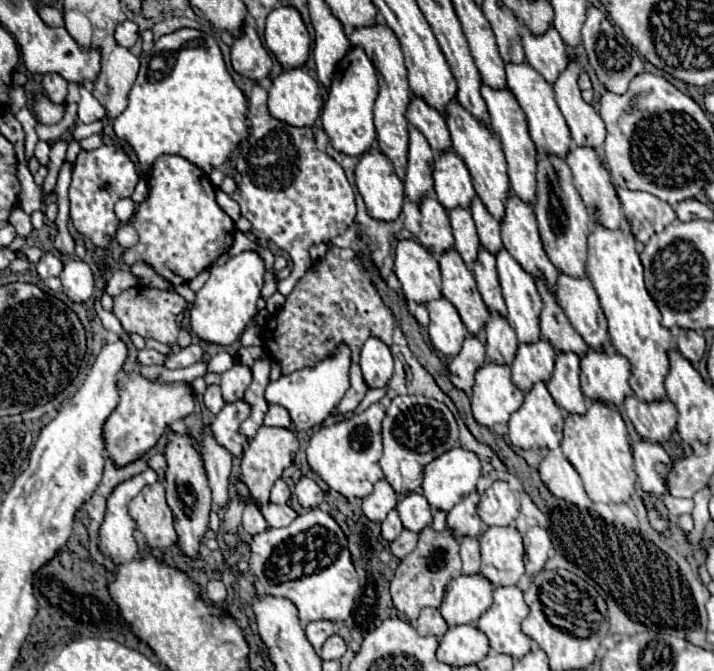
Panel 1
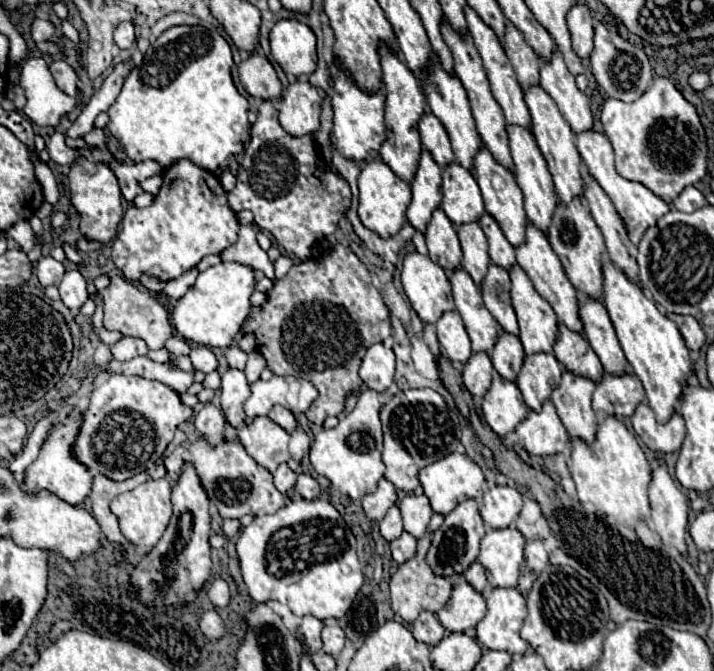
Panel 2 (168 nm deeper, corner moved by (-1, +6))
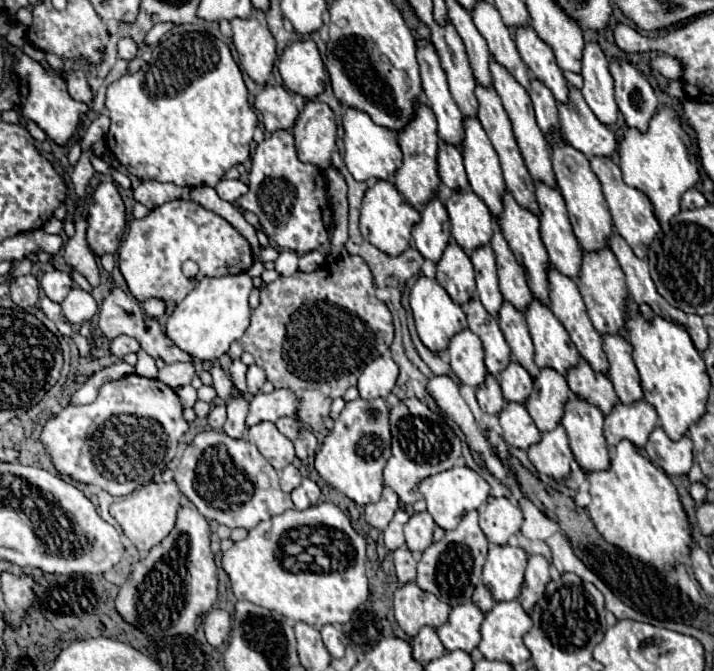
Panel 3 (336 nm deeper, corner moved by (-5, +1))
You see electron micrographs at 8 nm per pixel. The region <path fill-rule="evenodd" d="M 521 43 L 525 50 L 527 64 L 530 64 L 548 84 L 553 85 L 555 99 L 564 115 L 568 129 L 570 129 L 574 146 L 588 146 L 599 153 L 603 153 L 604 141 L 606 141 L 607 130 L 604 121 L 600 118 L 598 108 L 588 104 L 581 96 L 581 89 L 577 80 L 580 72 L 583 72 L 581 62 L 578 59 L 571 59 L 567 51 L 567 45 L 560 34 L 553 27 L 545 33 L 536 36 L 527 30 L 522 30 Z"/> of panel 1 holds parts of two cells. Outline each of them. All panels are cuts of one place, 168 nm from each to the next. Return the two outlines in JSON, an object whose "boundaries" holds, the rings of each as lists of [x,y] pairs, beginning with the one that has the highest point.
{"boundaries":[[[[553,27],[540,36],[522,30],[521,43],[527,64],[530,64],[548,84],[553,85],[570,61],[567,45],[560,34]]],[[[578,59],[568,61],[564,72],[553,83],[555,99],[570,129],[574,146],[588,146],[603,153],[607,130],[598,108],[588,104],[581,96],[577,80],[583,72]]]]}

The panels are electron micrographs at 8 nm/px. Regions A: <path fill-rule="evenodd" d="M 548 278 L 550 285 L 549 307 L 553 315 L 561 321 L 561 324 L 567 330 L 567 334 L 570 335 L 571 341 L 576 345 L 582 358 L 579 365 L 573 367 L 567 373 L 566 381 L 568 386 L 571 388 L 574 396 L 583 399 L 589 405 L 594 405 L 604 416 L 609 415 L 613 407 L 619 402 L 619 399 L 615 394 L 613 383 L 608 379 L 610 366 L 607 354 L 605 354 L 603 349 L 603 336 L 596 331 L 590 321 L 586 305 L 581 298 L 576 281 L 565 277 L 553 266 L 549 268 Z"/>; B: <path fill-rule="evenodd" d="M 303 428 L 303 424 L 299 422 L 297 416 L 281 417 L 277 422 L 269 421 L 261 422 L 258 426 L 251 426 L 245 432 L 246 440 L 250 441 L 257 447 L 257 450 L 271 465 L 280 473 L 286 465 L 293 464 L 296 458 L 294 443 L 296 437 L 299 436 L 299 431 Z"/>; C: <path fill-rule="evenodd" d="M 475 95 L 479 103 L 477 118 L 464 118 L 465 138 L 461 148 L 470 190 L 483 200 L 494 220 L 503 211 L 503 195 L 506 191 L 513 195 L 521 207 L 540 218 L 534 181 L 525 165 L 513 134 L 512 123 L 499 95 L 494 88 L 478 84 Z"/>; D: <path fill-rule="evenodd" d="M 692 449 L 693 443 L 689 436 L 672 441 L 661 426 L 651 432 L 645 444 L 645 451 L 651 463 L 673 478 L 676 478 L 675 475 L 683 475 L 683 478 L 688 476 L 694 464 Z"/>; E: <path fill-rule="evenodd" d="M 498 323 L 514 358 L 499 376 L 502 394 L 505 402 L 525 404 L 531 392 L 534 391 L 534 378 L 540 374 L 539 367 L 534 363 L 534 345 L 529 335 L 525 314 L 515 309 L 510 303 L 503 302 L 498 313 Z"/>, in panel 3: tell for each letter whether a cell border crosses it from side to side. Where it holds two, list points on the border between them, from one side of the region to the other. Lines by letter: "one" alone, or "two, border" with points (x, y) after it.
A: two, border (582, 359), (596, 372), (607, 376)
B: two, border (273, 424), (282, 432), (291, 442)
C: two, border (477, 117), (498, 156), (502, 176), (508, 190)
D: one
E: two, border (513, 361), (516, 361), (533, 378)

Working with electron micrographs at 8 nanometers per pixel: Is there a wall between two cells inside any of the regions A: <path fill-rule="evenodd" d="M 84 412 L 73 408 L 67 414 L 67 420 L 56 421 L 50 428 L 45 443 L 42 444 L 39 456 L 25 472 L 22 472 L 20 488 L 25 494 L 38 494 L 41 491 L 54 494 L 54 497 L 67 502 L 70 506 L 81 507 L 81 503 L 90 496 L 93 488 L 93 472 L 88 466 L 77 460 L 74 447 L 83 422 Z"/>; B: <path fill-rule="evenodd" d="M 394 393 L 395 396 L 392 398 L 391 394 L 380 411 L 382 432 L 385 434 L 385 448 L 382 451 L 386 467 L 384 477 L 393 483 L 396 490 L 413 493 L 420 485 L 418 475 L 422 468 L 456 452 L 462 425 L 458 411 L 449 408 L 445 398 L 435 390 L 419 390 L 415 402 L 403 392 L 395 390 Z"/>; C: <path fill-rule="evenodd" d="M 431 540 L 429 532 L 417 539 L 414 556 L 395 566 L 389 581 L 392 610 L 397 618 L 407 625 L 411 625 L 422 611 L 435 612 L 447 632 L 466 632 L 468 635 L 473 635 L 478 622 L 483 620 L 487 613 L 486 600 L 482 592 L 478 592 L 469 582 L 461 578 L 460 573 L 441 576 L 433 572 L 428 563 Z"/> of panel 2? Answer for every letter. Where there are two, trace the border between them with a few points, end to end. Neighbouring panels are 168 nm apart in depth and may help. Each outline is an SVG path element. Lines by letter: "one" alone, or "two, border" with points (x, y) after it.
A: one
B: one
C: two, border (461, 579), (452, 587), (450, 596), (437, 612)

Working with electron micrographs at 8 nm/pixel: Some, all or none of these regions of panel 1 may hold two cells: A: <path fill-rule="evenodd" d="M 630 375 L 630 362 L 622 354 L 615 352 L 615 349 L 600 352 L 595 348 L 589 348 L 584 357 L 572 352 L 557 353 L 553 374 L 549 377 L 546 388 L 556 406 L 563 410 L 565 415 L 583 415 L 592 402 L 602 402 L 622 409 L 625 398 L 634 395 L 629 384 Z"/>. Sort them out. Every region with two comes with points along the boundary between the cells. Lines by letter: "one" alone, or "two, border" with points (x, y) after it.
A: two, border (581, 357), (579, 360), (580, 388), (589, 402)

